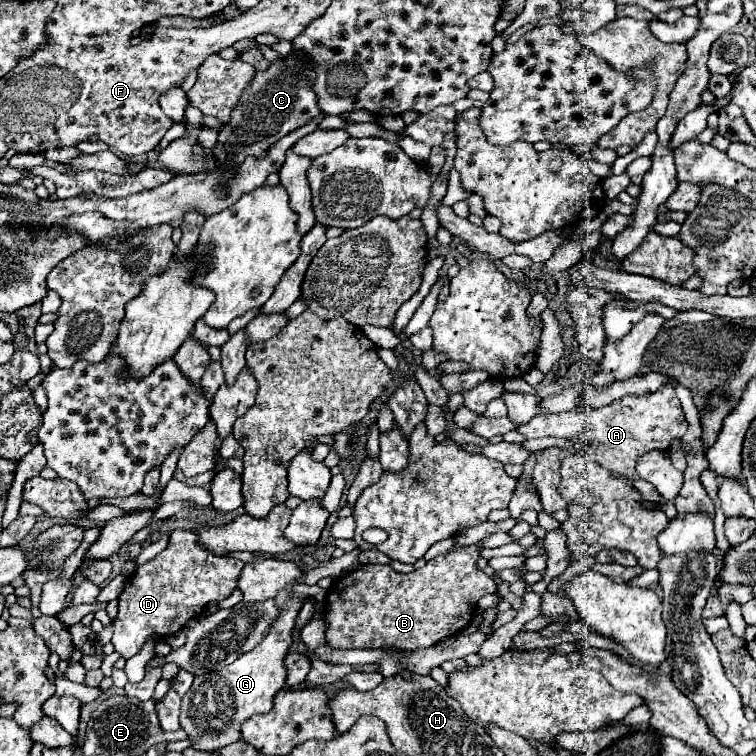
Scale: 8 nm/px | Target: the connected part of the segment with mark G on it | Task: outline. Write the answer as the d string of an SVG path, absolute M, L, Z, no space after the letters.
M296 584L296 588L290 594L290 600L284 604L284 608L280 608L278 618L274 620L274 624L268 628L266 636L254 650L242 654L230 666L194 680L192 688L182 698L182 714L180 714L180 726L188 732L192 748L218 752L222 746L240 740L242 722L246 722L254 714L270 712L274 696L286 686L284 658L292 646L292 630L296 626L296 616L306 598L314 596L316 601L326 601L326 594L328 589L323 589L317 584L312 586Z

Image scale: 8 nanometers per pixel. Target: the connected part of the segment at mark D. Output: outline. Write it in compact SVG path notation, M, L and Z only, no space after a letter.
M174 530L168 548L150 562L138 566L118 596L118 616L114 618L112 634L116 652L130 658L142 650L148 638L158 638L156 634L170 636L182 630L184 624L202 614L208 604L220 602L234 592L242 566L244 564L236 558L222 558L206 552L202 544L198 544L194 532Z

